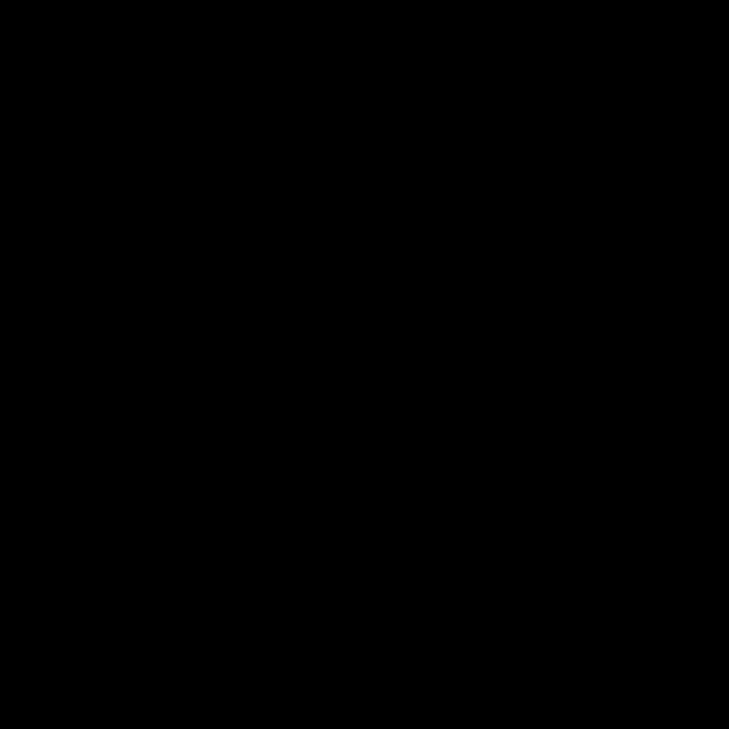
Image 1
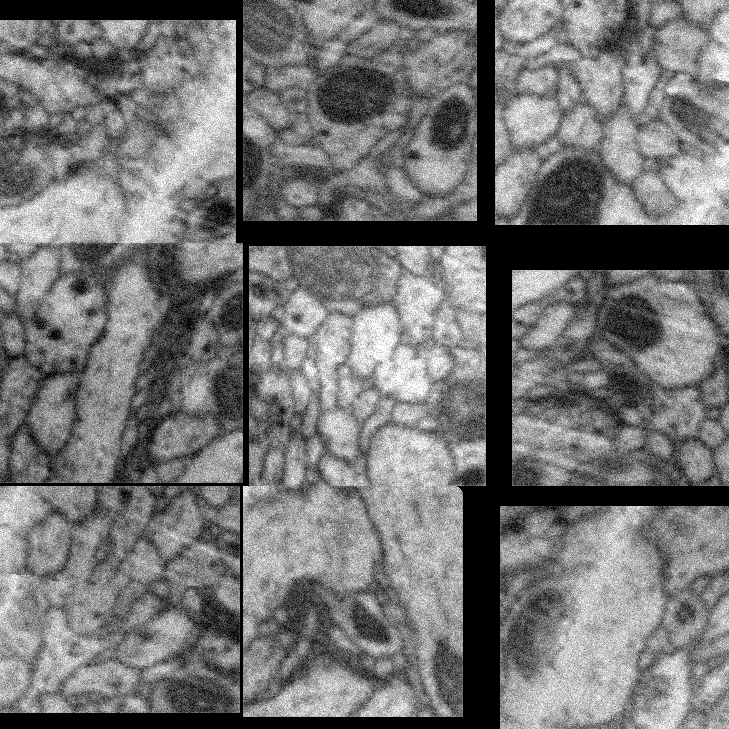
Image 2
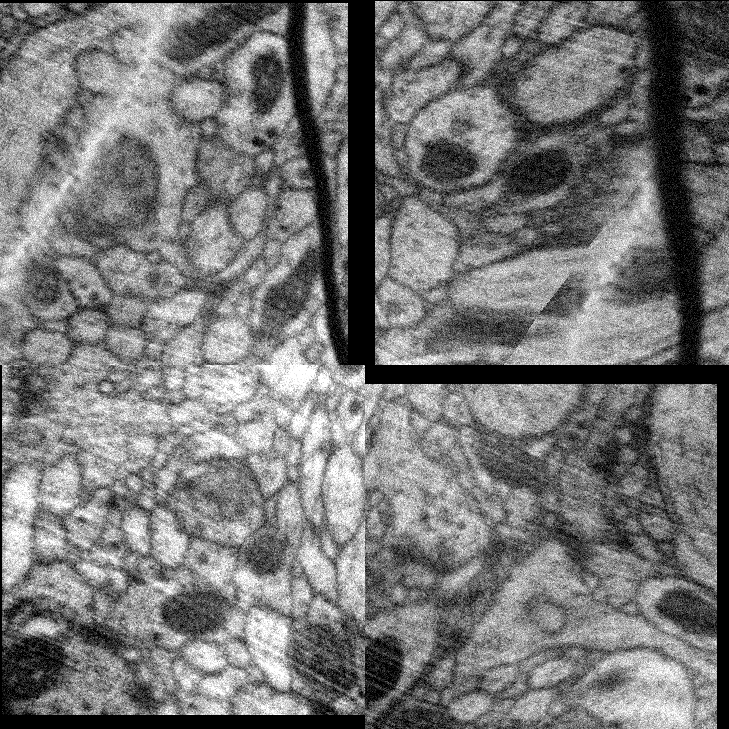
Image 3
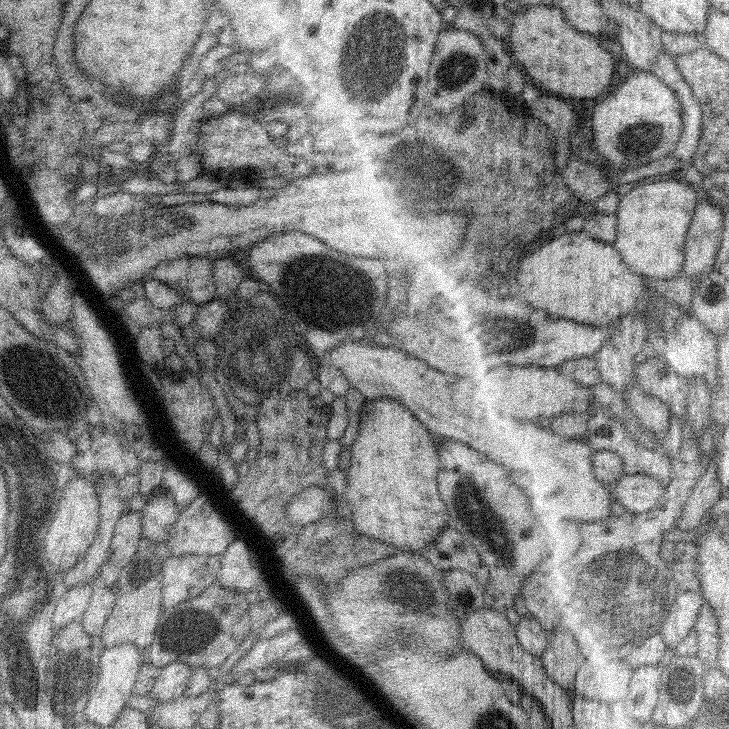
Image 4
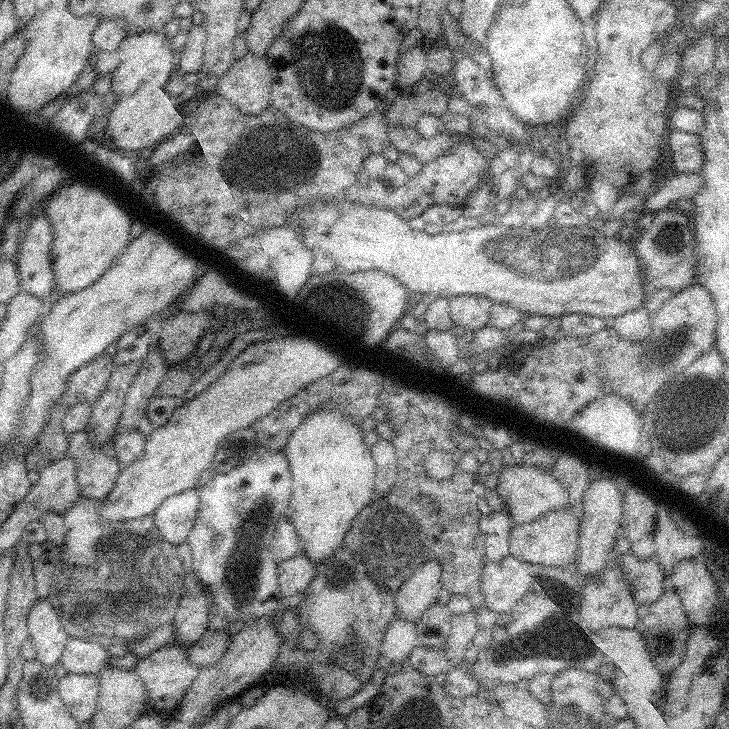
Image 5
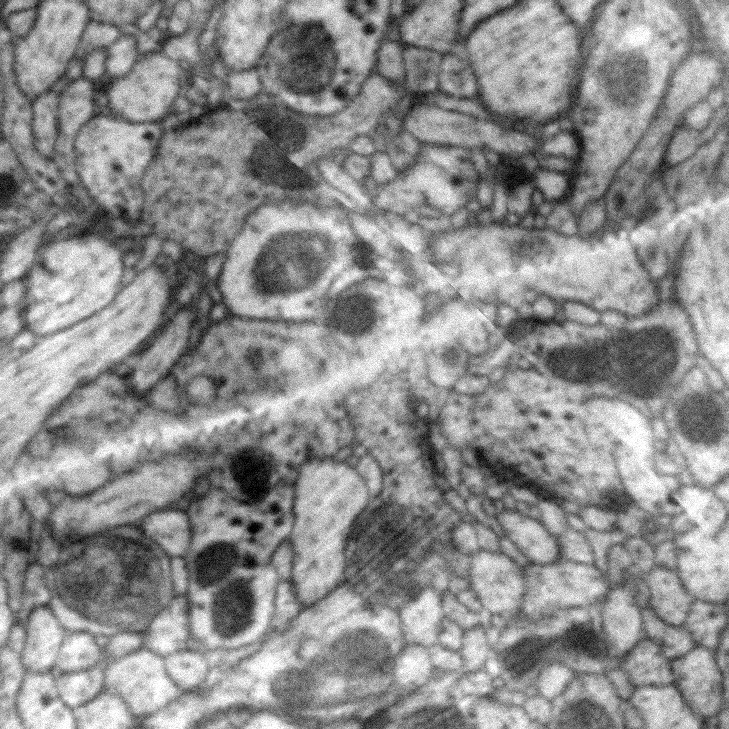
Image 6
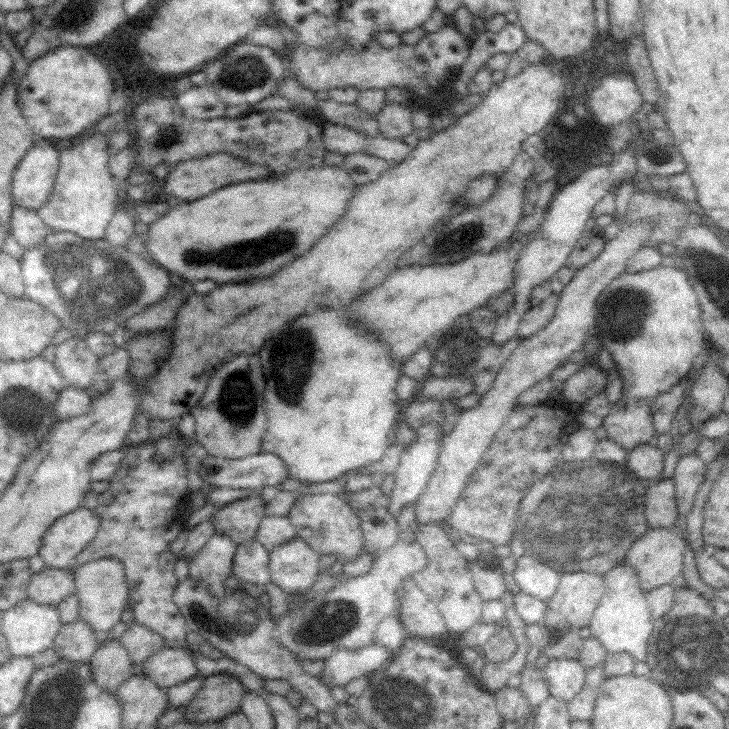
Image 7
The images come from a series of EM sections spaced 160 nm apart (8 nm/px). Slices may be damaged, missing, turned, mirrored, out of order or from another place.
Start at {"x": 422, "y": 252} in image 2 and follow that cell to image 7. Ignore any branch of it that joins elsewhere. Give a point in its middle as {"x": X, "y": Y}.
{"x": 661, "y": 501}

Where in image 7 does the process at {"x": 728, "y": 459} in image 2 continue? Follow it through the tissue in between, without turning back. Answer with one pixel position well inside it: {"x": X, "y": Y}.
{"x": 691, "y": 470}

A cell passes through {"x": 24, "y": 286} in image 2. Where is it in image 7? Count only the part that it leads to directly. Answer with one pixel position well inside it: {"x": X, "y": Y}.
{"x": 14, "y": 136}

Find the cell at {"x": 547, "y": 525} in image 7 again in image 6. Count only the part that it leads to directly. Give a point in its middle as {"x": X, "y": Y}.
{"x": 533, "y": 539}

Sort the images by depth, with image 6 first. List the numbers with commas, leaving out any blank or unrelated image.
6, 5, 4, 3, 7, 2

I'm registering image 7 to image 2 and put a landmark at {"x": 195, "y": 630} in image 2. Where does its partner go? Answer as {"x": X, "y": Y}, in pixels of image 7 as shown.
{"x": 405, "y": 637}

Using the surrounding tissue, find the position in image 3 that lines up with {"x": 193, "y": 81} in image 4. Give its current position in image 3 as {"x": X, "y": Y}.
{"x": 463, "y": 442}

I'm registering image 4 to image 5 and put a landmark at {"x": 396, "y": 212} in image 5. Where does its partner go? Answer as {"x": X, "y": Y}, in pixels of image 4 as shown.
{"x": 290, "y": 188}

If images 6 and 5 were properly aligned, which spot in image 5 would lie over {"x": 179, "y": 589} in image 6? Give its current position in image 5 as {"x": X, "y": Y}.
{"x": 180, "y": 586}

